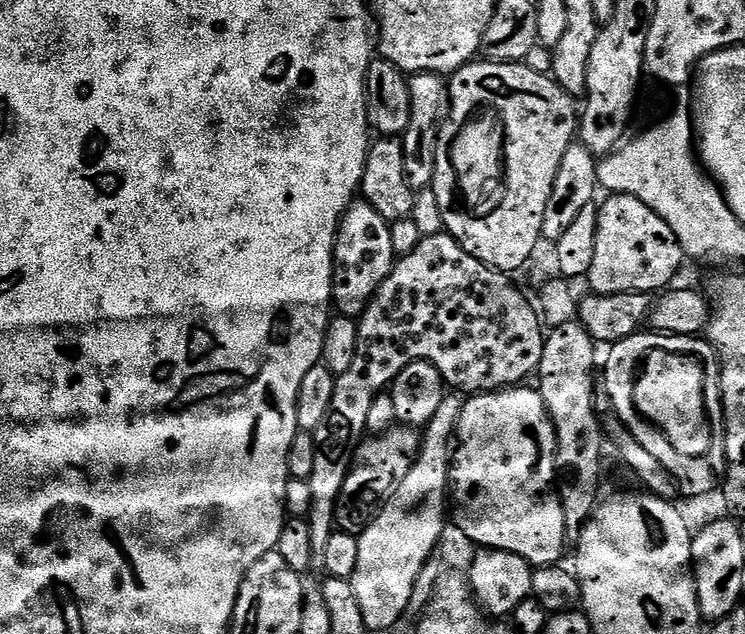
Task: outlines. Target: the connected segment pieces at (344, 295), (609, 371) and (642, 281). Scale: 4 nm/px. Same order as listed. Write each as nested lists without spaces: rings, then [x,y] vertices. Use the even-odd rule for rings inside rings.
[[[363,198],[357,199],[344,212],[332,255],[332,298],[335,311],[339,315],[359,318],[376,295],[378,286],[386,282],[390,270],[396,265],[398,259],[391,238],[391,228],[391,223],[386,218],[382,218],[382,214],[378,214],[378,210],[374,210],[374,206],[370,206]]]
[[[641,330],[632,336],[622,338],[617,344],[607,349],[608,357],[603,357],[602,372],[604,368],[604,386],[602,392],[608,396],[611,411],[615,419],[624,424],[626,430],[638,440],[639,445],[658,458],[658,462],[669,472],[671,479],[675,480],[676,487],[685,497],[701,498],[721,487],[724,479],[724,471],[728,469],[726,458],[726,430],[724,429],[724,407],[720,401],[720,357],[716,355],[716,349],[704,338],[692,338],[686,336],[675,337],[674,344],[677,349],[687,349],[693,357],[703,365],[704,370],[704,396],[707,415],[711,421],[712,444],[704,456],[684,457],[674,450],[674,446],[667,440],[664,432],[661,432],[651,421],[641,416],[635,404],[635,386],[638,377],[638,365],[653,349],[667,349],[670,340],[667,335]],[[688,344],[688,348],[686,348]]]
[[[633,196],[607,197],[608,201],[598,208],[598,234],[594,238],[594,260],[590,262],[590,270],[586,277],[591,291],[597,296],[606,294],[622,294],[623,292],[659,293],[673,283],[672,279],[680,272],[680,267],[686,264],[686,257],[674,230],[650,206],[638,202]]]

